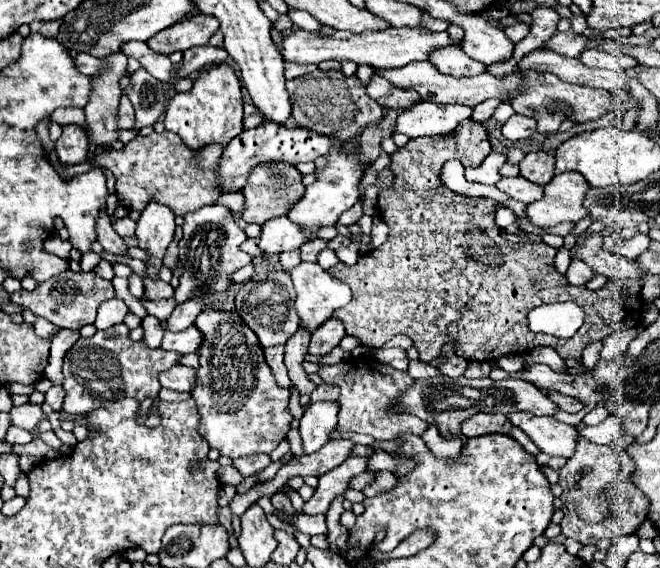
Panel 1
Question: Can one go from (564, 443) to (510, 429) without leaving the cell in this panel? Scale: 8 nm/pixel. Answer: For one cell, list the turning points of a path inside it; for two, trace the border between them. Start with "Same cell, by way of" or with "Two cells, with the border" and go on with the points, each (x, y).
Two cells, with the border (509, 415), (512, 424), (521, 428), (525, 435), (528, 435), (529, 439), (540, 449), (540, 452), (543, 452), (545, 457)

